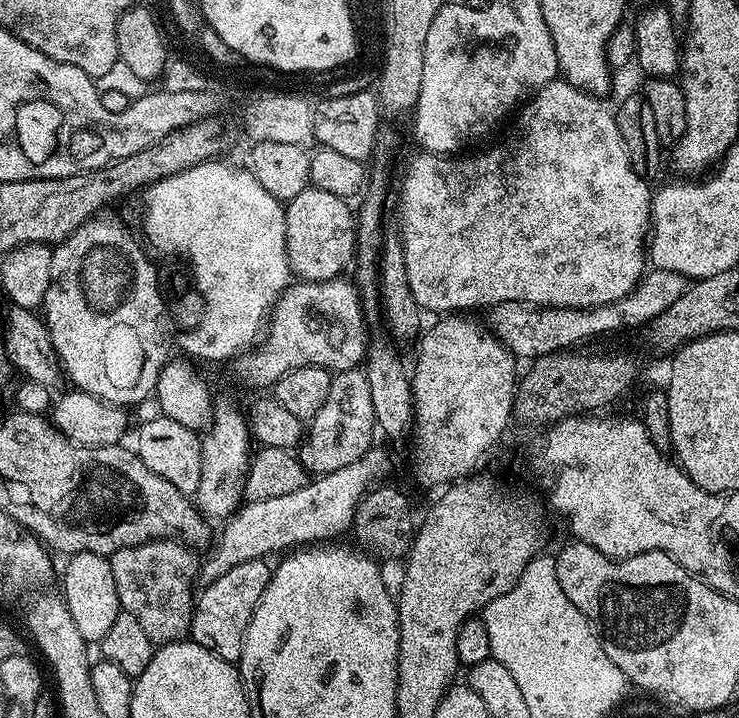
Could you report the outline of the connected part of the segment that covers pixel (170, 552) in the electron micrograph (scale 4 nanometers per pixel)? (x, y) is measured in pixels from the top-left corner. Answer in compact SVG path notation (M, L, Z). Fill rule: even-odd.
M165 538L147 540L145 544L114 552L110 557L110 570L114 570L114 586L118 586L120 607L138 618L153 645L170 644L189 635L194 589L198 584L198 556L196 560L192 552L195 551L189 545Z

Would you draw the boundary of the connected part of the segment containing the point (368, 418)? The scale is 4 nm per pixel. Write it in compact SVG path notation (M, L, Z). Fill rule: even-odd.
M361 369L335 373L321 410L309 421L310 434L299 445L298 455L309 473L324 475L356 462L368 454L376 435L376 415L369 380Z

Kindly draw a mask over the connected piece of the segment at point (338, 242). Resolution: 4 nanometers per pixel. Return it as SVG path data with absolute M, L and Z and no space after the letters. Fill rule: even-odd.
M309 187L285 205L287 256L291 273L303 281L337 279L355 257L355 213L349 201Z

